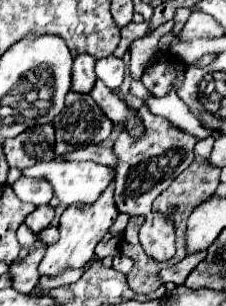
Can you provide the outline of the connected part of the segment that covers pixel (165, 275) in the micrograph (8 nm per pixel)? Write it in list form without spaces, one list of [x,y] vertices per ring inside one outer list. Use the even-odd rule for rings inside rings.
[[[192,253],[192,257],[184,257],[180,263],[176,263],[176,265],[170,265],[170,267],[166,267],[164,271],[160,271],[158,273],[158,279],[162,281],[162,283],[174,283],[174,285],[180,285],[180,283],[184,283],[184,279],[188,277],[188,273],[202,261],[206,257],[206,253]]]

